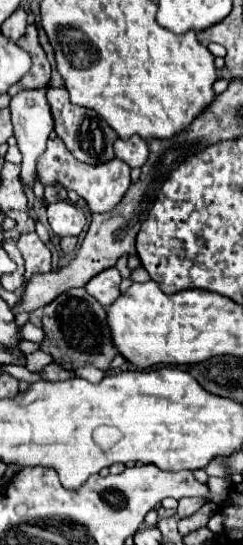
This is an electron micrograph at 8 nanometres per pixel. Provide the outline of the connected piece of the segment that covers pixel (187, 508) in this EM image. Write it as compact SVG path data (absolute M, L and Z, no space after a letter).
M183 497L179 501L179 507L177 507L177 517L183 519L183 517L189 517L193 515L197 509L201 509L205 505L205 499L199 499L199 497Z

